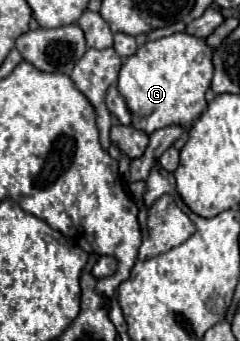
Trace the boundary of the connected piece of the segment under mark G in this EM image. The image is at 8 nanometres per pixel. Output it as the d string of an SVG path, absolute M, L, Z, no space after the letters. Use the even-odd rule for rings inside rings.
M173 33L155 41L143 43L119 71L119 93L125 97L133 127L151 135L157 129L181 123L189 125L207 109L205 93L211 87L215 65L211 63L213 49L205 39L187 33Z

